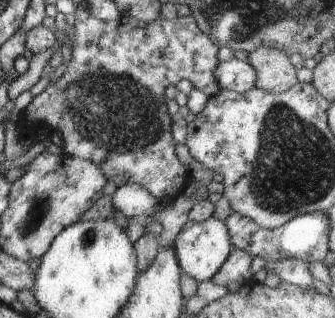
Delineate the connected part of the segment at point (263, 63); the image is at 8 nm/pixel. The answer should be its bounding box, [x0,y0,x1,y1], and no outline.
[246,46,298,93]

